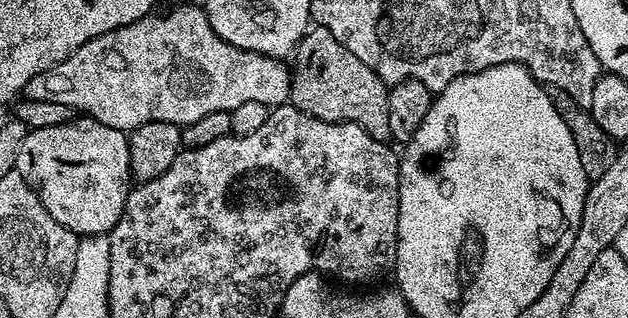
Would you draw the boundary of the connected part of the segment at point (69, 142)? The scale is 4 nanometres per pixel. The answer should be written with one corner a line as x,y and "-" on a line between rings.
88,116
74,117
72,122
64,122
63,124
55,124
55,128
39,128
38,130
29,130
23,140
23,148
19,148
19,156
17,157
16,170
23,176
23,180
37,191
39,200
43,204
43,208
47,208
47,212
51,212
51,216
55,216
55,220
59,220
59,224
63,224
63,228
70,230
72,234
84,236
86,234
108,234
115,228
115,224
119,220
119,216
123,216
123,208
125,201
131,189
131,175
129,165
131,164
131,156
129,155
129,139
126,131
116,130
107,124
99,124
99,120

